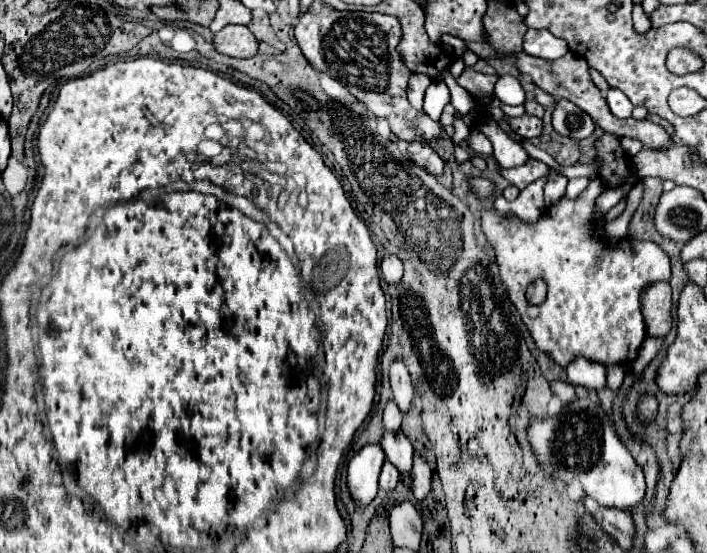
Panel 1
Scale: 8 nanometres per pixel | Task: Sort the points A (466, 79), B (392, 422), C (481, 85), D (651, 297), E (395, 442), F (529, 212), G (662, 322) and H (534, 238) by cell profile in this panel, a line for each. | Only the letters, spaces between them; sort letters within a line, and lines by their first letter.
A C
B
D G
E
F
H

